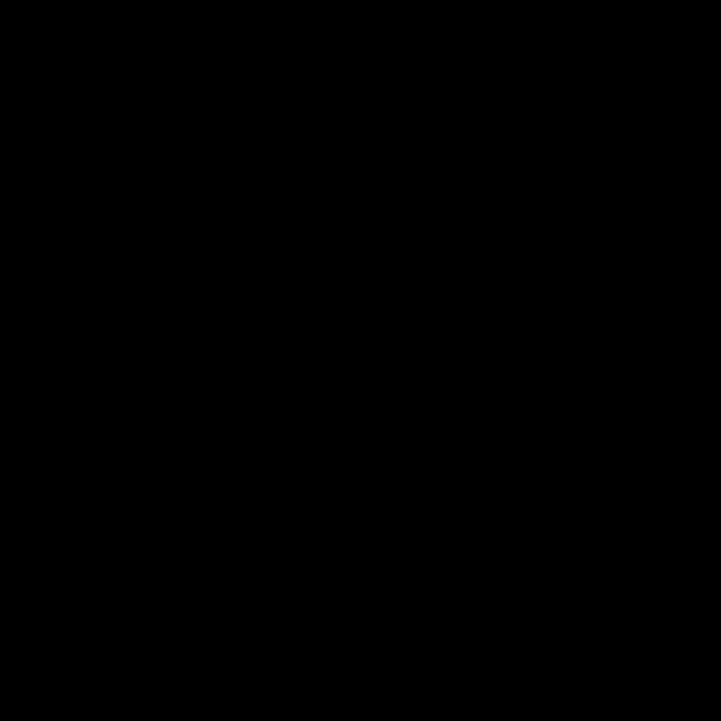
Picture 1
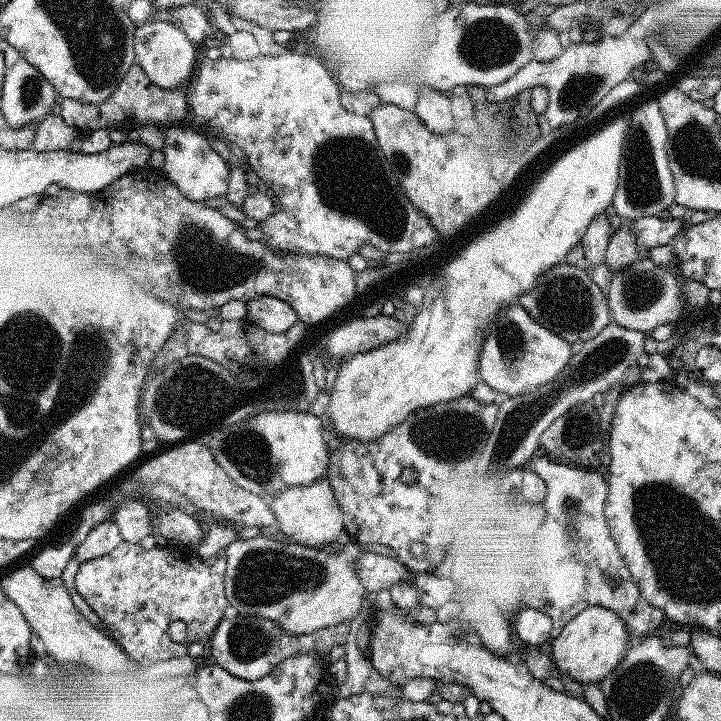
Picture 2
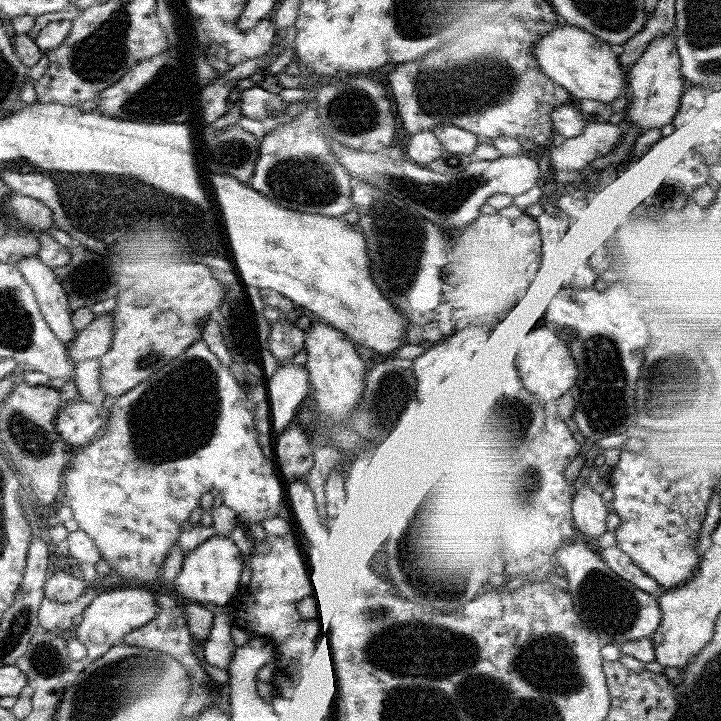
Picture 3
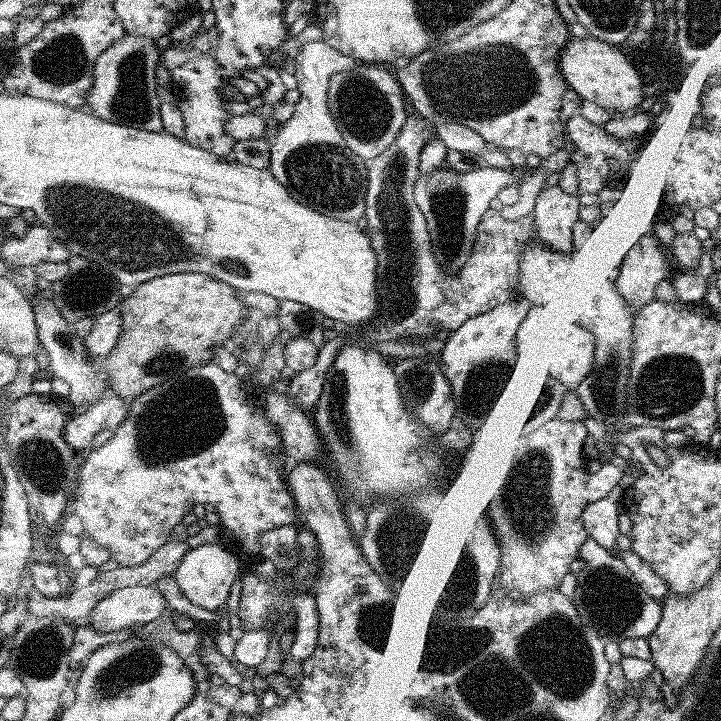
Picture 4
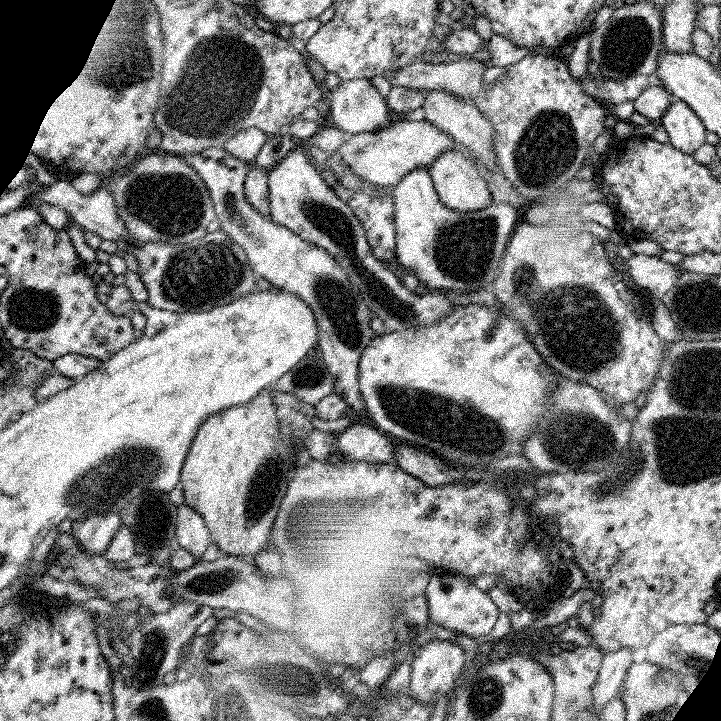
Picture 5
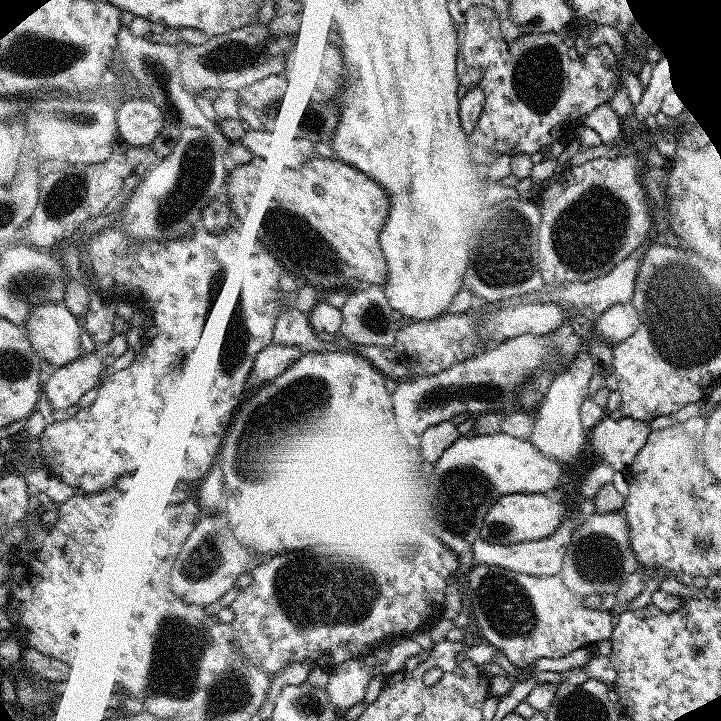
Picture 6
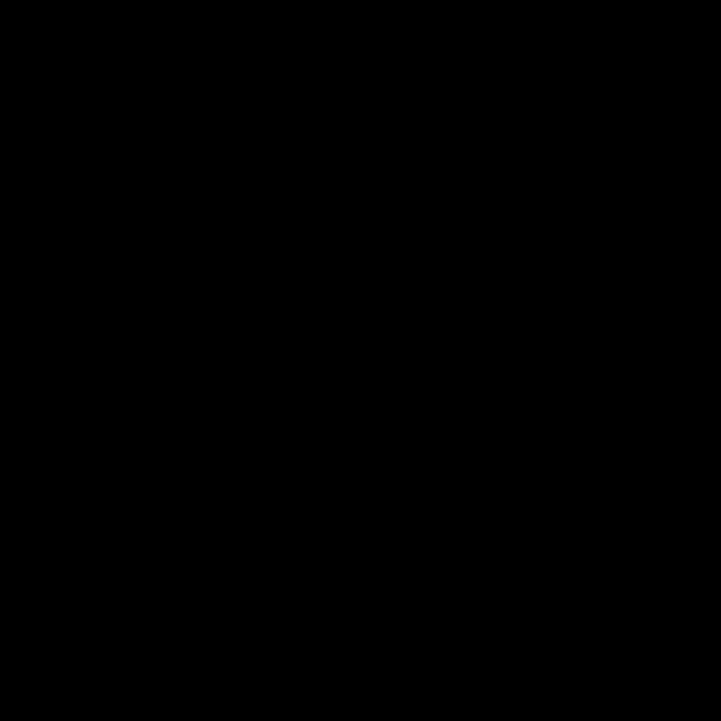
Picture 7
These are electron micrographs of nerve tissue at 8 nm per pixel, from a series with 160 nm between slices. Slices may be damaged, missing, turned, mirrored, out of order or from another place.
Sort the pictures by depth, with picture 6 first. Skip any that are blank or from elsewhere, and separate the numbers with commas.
6, 5, 4, 3, 2

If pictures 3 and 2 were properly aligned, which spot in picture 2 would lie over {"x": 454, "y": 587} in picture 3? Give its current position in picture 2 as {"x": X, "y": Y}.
{"x": 144, "y": 409}

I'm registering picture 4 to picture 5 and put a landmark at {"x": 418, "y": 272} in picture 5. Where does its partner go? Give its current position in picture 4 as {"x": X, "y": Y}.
{"x": 457, "y": 351}

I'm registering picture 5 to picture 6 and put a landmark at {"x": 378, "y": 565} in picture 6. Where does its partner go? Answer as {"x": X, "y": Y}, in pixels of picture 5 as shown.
{"x": 548, "y": 289}

